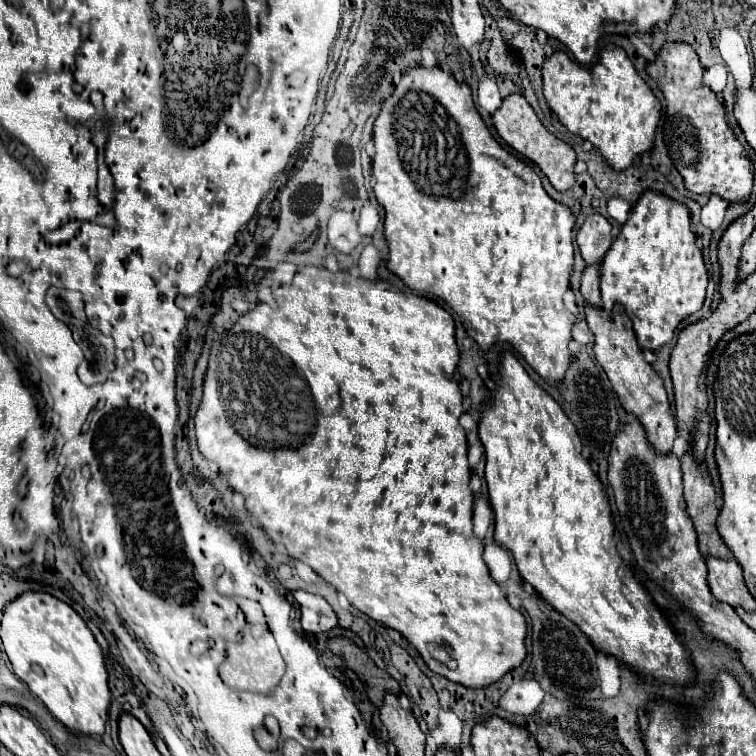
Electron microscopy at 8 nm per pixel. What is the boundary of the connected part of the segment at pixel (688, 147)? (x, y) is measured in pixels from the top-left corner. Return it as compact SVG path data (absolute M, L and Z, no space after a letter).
M665 42L657 60L649 62L647 72L657 80L665 96L667 118L675 118L671 120L671 128L677 132L675 136L669 136L667 150L675 168L681 172L687 190L693 194L717 194L727 202L745 202L751 194L753 172L745 148L729 130L725 106L703 82L705 68L701 66L697 52L683 42Z

